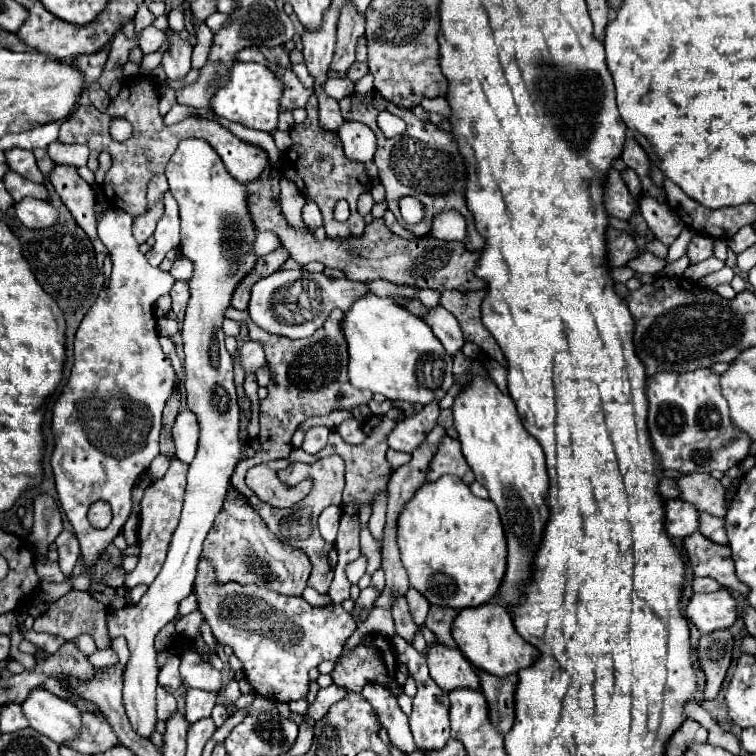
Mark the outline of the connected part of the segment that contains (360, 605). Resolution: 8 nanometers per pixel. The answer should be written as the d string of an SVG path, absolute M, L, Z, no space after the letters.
M371 585L367 589L363 589L361 595L359 595L359 599L357 599L357 605L355 605L355 615L359 615L361 609L373 609L373 603L375 603L375 599L379 595L381 595L381 591L375 589L375 587L371 587Z

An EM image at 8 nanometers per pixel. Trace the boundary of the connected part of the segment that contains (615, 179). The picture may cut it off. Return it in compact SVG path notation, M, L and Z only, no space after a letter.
M611 169L605 189L605 207L609 215L619 219L631 219L635 213L639 213L639 201L629 193L623 177L619 171Z

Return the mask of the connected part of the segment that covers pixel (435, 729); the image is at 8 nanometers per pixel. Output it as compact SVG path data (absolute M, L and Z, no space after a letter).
M395 635L393 647L395 647L397 659L409 667L409 675L413 677L413 681L417 685L417 695L413 697L413 713L409 715L409 725L411 725L411 733L415 737L415 743L419 749L425 749L425 751L443 749L449 741L449 699L447 699L447 693L441 691L441 687L431 679L425 657L419 651L415 651L415 647L411 643L407 643L403 637Z

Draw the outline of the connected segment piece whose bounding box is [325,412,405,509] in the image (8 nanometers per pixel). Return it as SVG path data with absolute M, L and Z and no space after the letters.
M404 412L395 420L387 419L387 417L371 417L369 423L367 423L367 427L365 427L367 439L361 445L349 445L349 443L345 443L339 437L337 431L331 431L325 455L331 455L331 453L341 455L343 461L345 461L345 467L347 467L347 471L345 471L347 485L345 485L345 491L343 491L343 505L341 505L341 509L345 509L347 505L355 505L355 507L361 509L365 503L373 503L373 499L375 499L377 493L381 493L381 491L387 489L387 481L389 481L389 477L393 473L391 465L385 459L385 453L389 449L387 447L387 435L393 431L396 423L404 418Z

